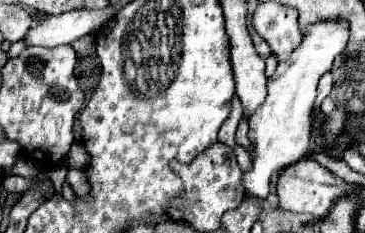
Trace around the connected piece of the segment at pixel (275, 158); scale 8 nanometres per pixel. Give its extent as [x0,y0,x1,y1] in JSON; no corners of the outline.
[243,21,349,199]

